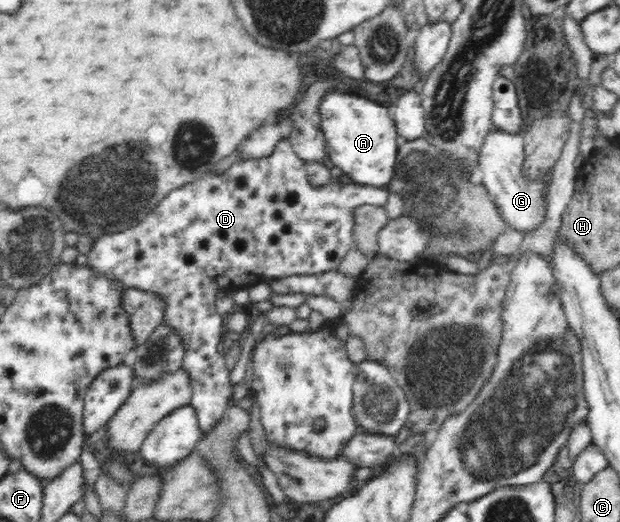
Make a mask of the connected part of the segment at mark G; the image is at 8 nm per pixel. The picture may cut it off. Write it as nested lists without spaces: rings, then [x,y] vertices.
[[[497,128],[491,130],[478,148],[477,169],[481,172],[483,185],[511,228],[525,233],[533,231],[545,215],[545,191],[548,184],[544,177],[535,182],[521,174],[524,159],[524,138],[521,133],[509,133]]]

